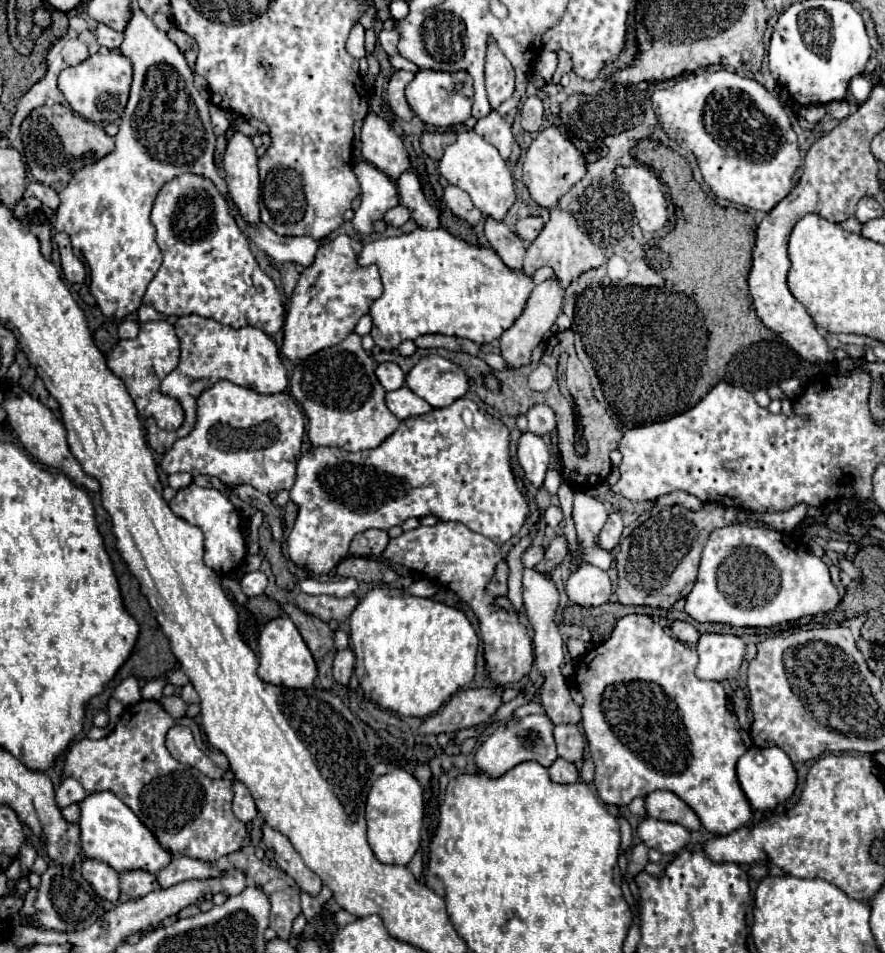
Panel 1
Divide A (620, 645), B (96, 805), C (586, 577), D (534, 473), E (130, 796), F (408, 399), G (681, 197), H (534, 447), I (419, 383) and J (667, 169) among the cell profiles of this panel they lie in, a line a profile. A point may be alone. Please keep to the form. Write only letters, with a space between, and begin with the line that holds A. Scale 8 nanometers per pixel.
A
B
C
D H
E
F
G J
I

